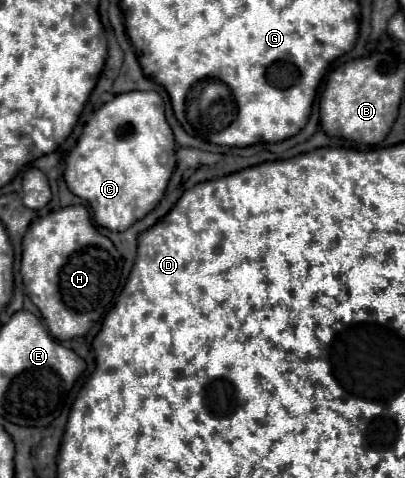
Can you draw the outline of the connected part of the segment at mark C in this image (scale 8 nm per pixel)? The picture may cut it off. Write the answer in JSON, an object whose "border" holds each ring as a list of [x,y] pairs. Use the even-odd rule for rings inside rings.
{"border":[[[129,91],[115,95],[111,101],[101,105],[101,109],[85,125],[77,141],[77,147],[67,157],[63,177],[71,193],[75,193],[91,205],[93,219],[97,225],[107,227],[111,231],[125,231],[159,205],[173,169],[175,139],[169,123],[165,121],[161,95],[157,91]]]}

